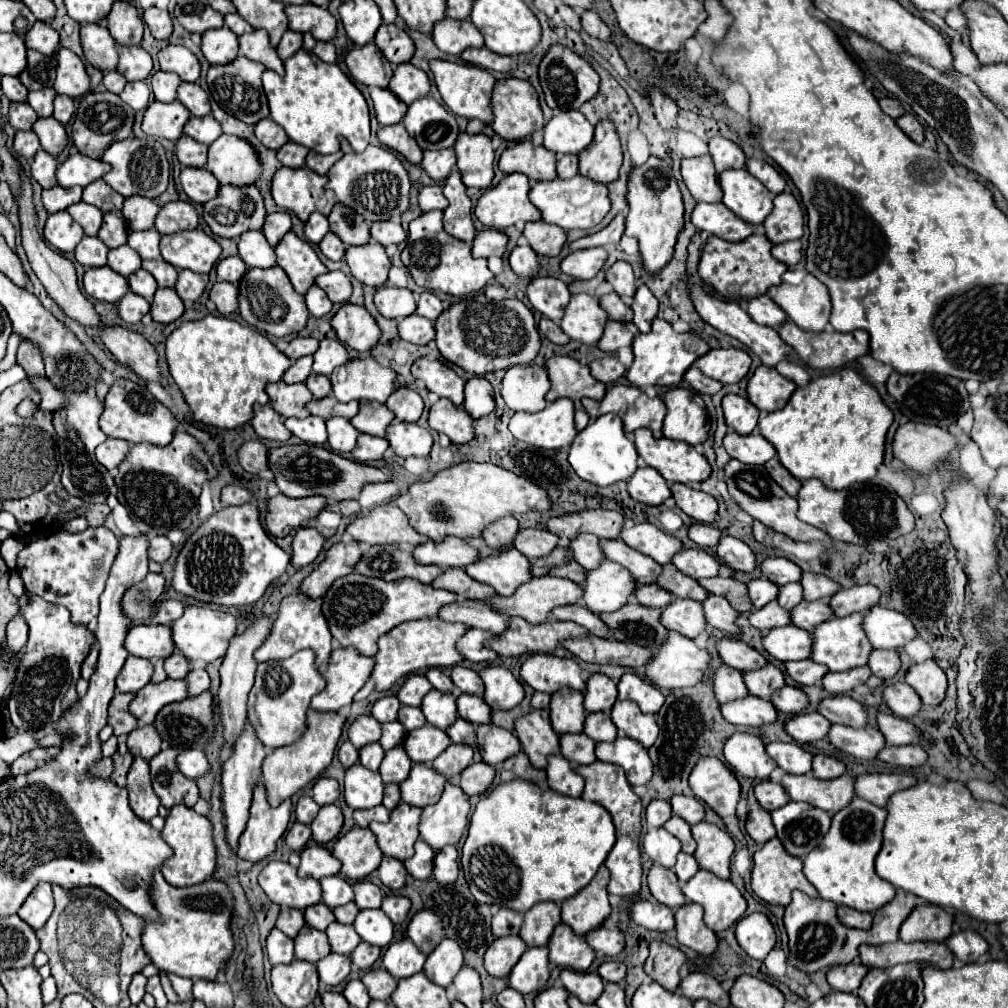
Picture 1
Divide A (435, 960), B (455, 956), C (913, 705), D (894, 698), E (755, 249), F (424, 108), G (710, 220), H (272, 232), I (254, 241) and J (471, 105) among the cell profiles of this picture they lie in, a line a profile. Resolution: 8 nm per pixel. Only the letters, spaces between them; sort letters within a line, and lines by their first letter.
A B
C D
E
F
G
H
I
J

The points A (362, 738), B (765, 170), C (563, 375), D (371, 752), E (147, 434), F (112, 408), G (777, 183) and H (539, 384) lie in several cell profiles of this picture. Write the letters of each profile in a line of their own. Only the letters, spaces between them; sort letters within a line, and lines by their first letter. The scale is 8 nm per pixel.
A
B G
C
D
E F
H

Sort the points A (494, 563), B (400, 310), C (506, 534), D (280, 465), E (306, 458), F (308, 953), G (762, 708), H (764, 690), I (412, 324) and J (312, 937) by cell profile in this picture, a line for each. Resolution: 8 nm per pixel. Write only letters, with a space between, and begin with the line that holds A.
A
B
C
D E
F J
G
H
I

